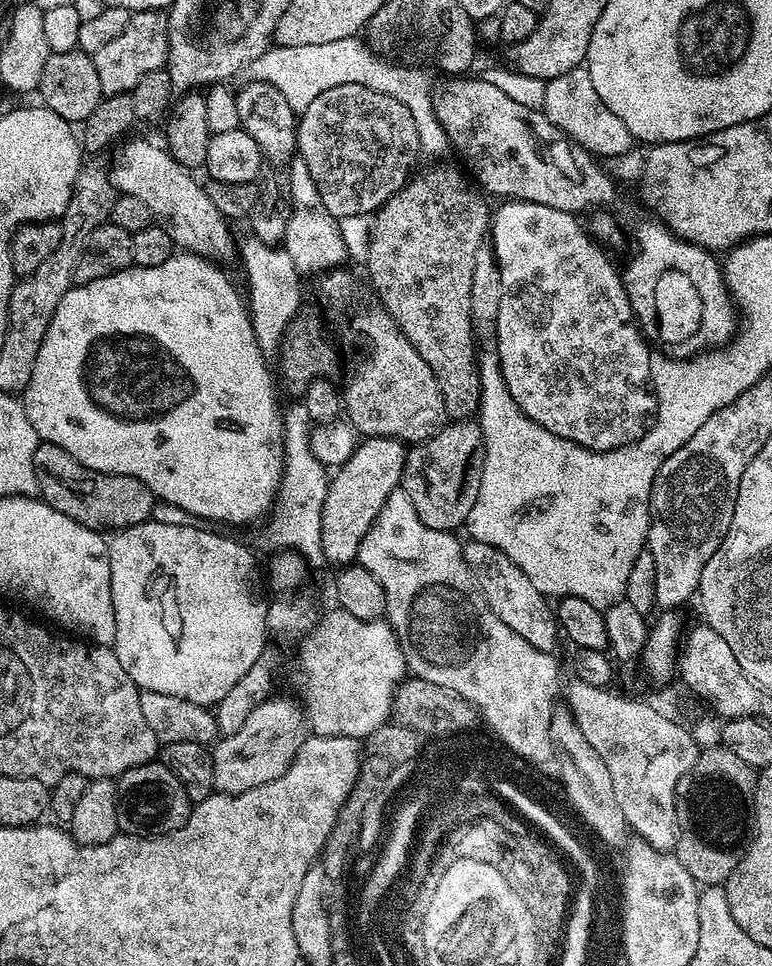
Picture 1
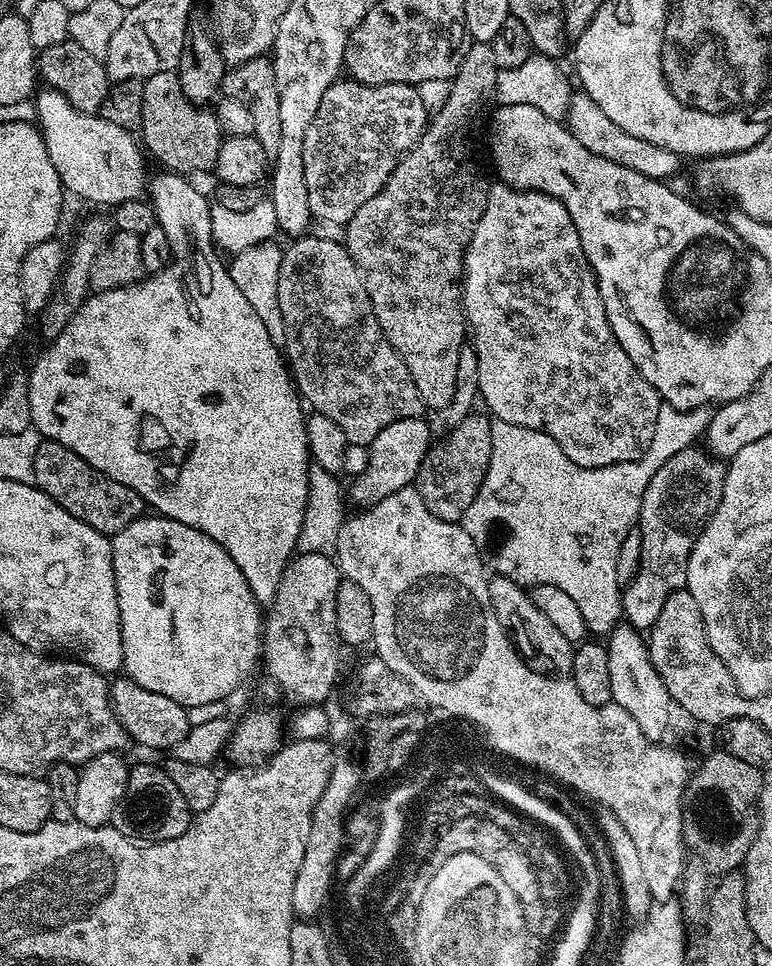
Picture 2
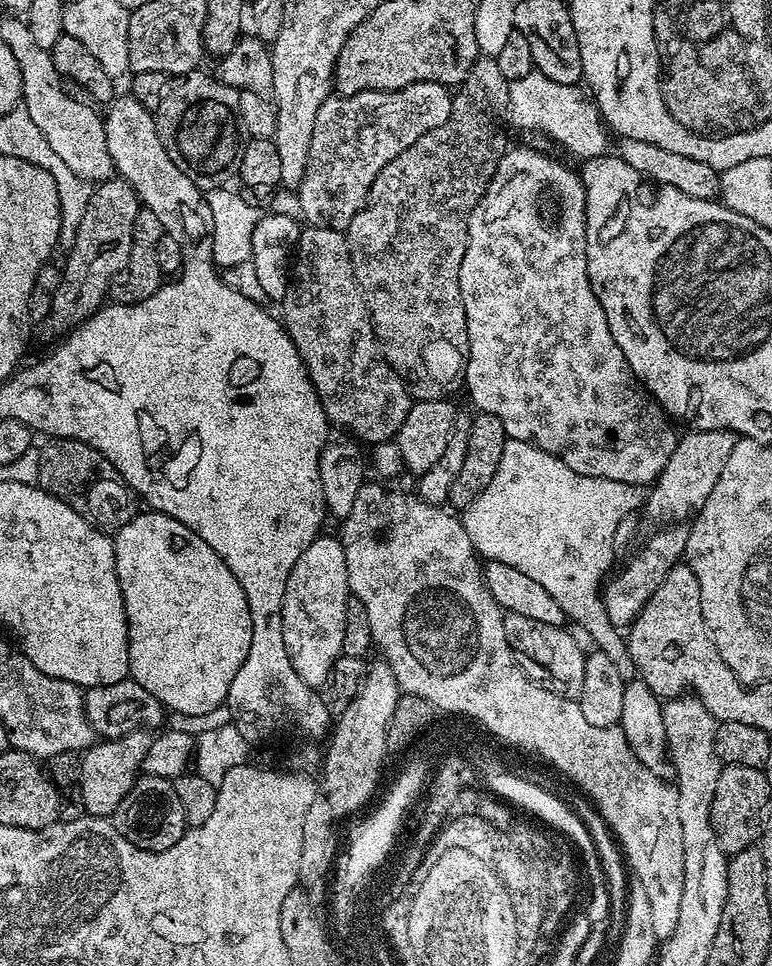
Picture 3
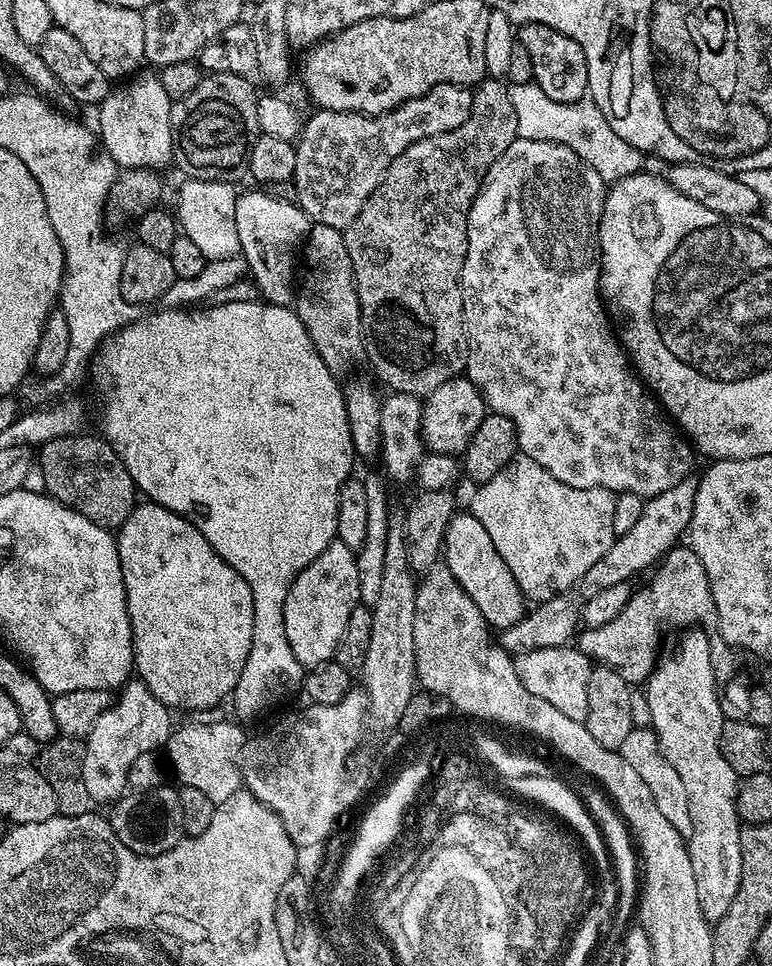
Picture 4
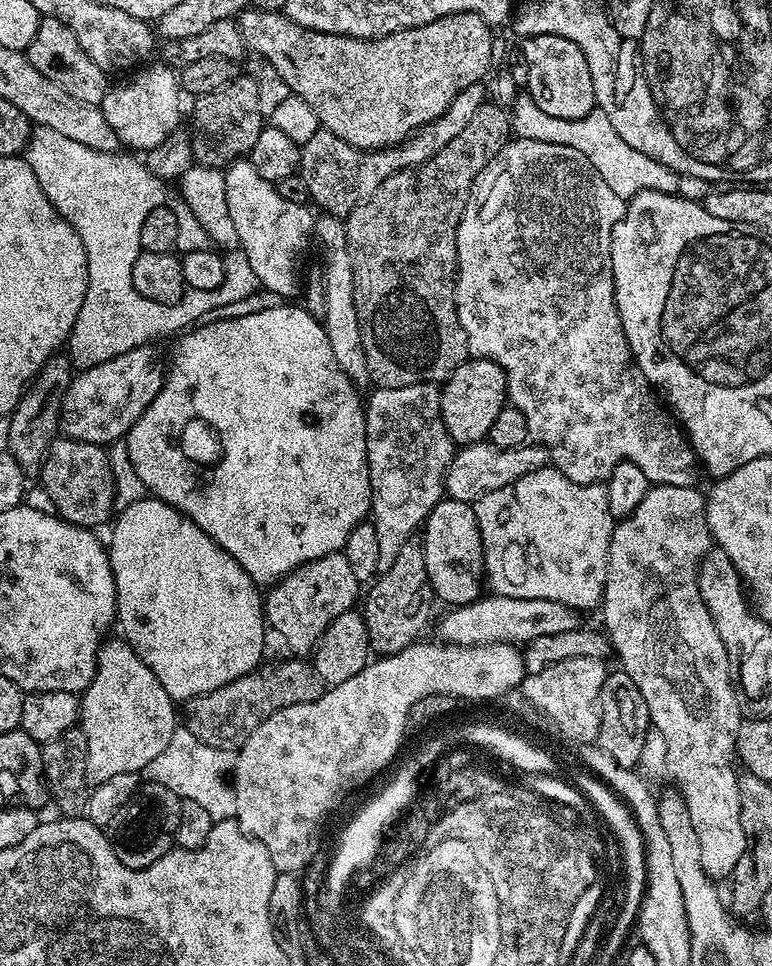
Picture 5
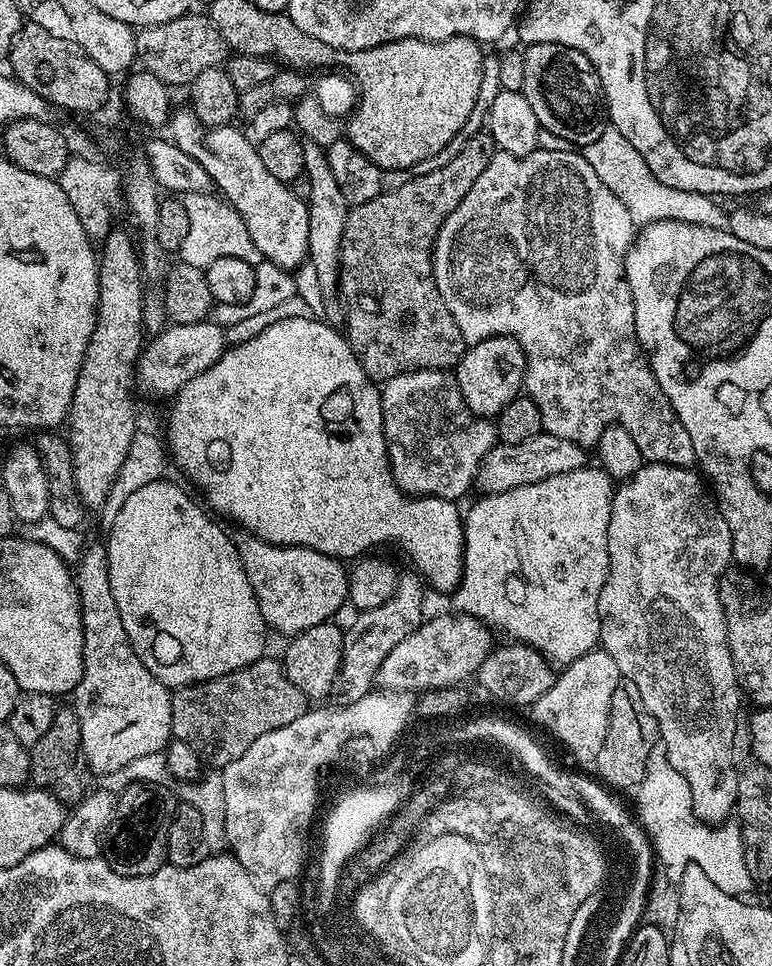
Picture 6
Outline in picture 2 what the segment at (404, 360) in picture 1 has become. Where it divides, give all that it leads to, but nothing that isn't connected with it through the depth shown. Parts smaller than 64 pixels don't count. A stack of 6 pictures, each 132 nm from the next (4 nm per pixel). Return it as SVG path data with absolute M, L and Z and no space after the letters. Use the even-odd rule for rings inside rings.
M305 234L284 248L282 267L278 270L278 310L282 310L284 342L282 351L291 371L296 391L315 411L326 414L342 426L349 444L371 444L372 439L390 422L402 418L423 417L426 409L406 370L406 362L390 346L378 326L376 315L366 294L366 282L347 247L338 241L327 241Z

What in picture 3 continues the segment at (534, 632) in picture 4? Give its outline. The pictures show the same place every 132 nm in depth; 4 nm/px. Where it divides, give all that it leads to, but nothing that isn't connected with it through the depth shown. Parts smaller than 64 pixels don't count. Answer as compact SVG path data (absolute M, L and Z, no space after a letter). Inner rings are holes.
M724 428L701 432L688 430L685 433L677 439L670 462L666 462L662 474L651 485L644 501L642 516L647 523L649 520L656 524L652 526L667 526L695 517L706 498L710 498L710 490L714 490L714 482L718 482L718 474L722 474L722 466L726 466L730 450L734 450L738 439L736 433Z

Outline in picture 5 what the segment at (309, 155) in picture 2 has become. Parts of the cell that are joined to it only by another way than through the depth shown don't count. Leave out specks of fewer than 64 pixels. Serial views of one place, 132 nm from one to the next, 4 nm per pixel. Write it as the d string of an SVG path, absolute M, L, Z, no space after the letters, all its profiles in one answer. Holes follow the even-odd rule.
M483 83L474 86L466 86L462 94L458 94L450 106L438 118L426 126L422 126L417 132L412 133L408 139L390 148L379 150L361 150L351 148L342 138L338 138L327 130L321 130L306 141L300 149L300 166L298 174L306 182L308 199L321 213L347 218L386 178L390 178L395 172L401 172L403 168L416 168L420 164L426 163L438 150L446 146L446 142L451 142L466 130L470 123L470 118L478 111L478 106L486 103Z

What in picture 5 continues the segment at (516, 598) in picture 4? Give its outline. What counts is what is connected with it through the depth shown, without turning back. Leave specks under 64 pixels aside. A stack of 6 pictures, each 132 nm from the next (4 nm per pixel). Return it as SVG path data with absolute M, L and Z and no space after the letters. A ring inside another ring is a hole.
M445 498L436 504L424 519L422 543L426 554L426 574L437 601L445 600L445 605L459 606L480 599L486 588L484 551L476 509L471 503Z

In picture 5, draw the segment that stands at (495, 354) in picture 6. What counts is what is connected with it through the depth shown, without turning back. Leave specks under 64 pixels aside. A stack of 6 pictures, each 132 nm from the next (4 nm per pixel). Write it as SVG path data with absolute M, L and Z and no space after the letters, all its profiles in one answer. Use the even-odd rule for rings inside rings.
M465 360L440 388L440 409L446 434L450 434L452 443L457 446L487 441L490 426L494 426L494 418L498 418L507 400L508 383L502 366L493 360Z

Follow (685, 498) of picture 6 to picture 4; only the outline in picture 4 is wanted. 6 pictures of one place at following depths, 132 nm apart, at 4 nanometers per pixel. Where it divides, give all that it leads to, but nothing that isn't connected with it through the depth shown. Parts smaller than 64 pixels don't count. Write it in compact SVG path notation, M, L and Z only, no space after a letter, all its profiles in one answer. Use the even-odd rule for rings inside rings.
M685 632L688 633L668 653L665 651L657 659L648 676L648 712L652 715L650 727L662 746L662 754L666 754L666 762L678 770L686 785L692 827L686 843L690 866L694 866L698 906L709 922L715 922L724 917L742 882L742 821L736 812L738 777L730 766L729 757L720 748L726 717L710 658L708 632Z

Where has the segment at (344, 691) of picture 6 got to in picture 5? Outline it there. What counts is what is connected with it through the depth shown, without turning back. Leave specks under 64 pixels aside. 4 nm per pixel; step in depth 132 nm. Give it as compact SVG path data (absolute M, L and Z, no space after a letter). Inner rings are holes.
M419 539L406 541L402 550L398 550L398 558L390 562L390 570L380 572L371 581L372 589L363 597L362 615L366 622L366 630L370 648L377 657L393 656L406 646L417 643L420 631L428 624L428 615L432 612L434 597L432 587L426 574L426 554L424 545Z

